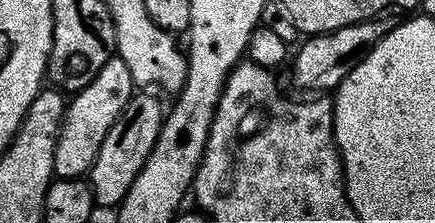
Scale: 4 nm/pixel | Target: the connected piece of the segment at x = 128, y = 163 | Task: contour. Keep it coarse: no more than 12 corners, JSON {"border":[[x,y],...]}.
{"border":[[139,91],[89,170],[96,206],[122,202],[163,126]]}

